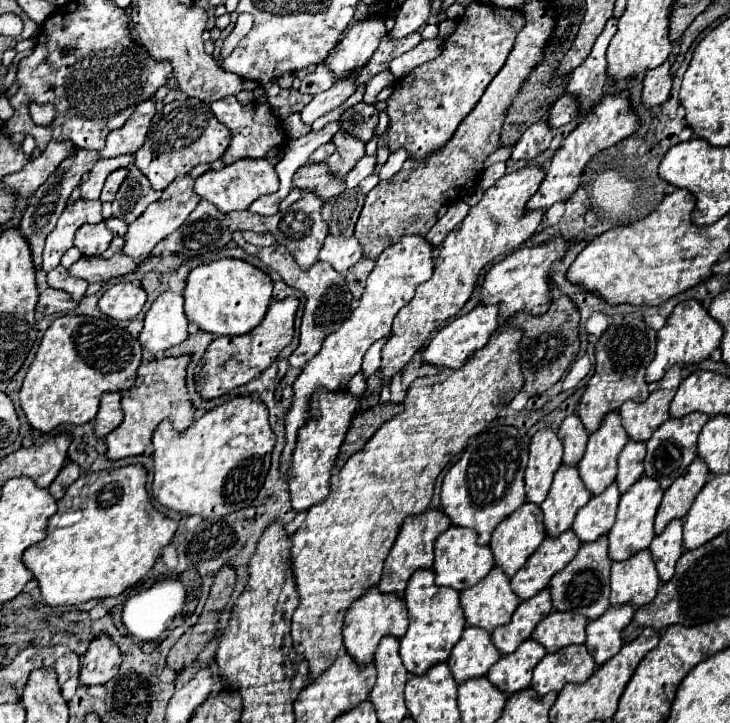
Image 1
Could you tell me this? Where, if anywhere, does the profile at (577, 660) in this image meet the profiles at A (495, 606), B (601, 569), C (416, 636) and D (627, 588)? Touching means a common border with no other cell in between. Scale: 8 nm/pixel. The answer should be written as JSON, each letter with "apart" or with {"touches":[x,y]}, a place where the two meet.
{"A":"apart","B":"apart","C":"apart","D":"apart"}

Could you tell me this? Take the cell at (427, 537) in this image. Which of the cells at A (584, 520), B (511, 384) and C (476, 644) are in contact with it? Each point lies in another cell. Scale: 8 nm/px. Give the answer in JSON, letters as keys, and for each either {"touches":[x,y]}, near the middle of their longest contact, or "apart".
{"A":"apart","B":{"touches":[395,540]},"C":"apart"}

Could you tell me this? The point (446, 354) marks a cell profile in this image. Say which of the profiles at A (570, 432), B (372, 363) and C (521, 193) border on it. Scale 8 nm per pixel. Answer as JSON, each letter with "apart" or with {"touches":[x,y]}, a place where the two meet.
{"A":"apart","B":"apart","C":{"touches":[438,330]}}

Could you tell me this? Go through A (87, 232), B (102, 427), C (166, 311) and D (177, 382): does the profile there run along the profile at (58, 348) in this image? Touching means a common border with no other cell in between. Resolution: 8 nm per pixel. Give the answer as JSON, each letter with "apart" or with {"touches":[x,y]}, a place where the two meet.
{"A":"apart","B":{"touches":[100,401]},"C":{"touches":[141,346]},"D":{"touches":[135,377]}}

